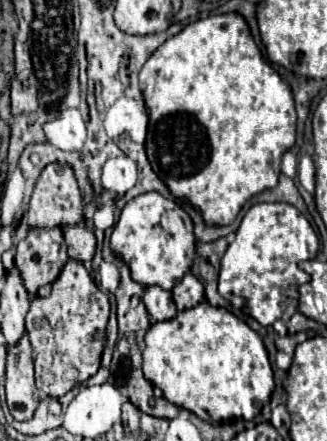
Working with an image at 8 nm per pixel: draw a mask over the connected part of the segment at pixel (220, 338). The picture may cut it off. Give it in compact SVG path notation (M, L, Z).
M206 300L190 310L178 312L172 320L154 322L150 326L150 330L146 332L142 370L144 376L164 392L164 398L168 402L186 408L198 418L214 424L236 418L252 420L270 400L270 394L274 390L274 374L262 338L230 310L210 306Z

